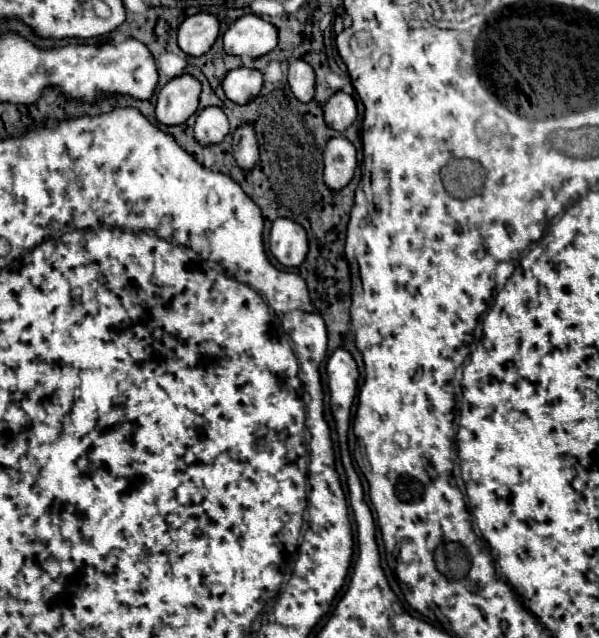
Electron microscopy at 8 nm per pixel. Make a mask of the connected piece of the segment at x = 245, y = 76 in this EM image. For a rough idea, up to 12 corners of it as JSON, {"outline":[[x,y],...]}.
{"outline":[[232,69],[224,81],[226,97],[250,103],[262,89],[262,73]]}

